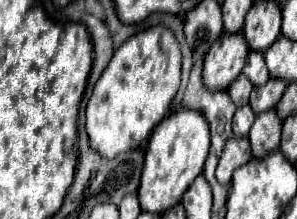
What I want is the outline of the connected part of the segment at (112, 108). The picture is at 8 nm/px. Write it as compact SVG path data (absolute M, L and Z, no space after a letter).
M152 26L144 32L130 36L112 56L110 64L102 72L100 80L94 86L92 98L86 106L86 132L90 148L96 150L100 156L112 160L114 156L140 148L150 138L152 128L168 114L172 98L180 88L180 46L174 38L172 30L166 26Z

